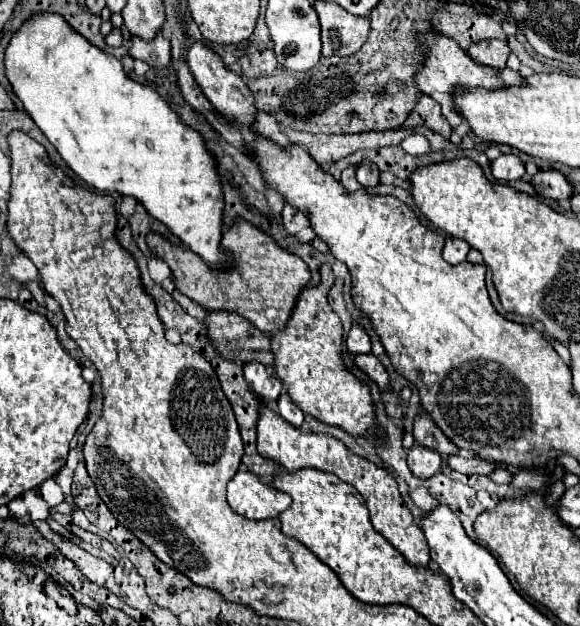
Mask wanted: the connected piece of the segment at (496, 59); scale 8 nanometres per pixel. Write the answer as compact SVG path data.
M481 40L475 42L467 48L469 56L483 64L483 66L491 66L491 68L505 68L507 56L509 56L509 46L503 40Z

